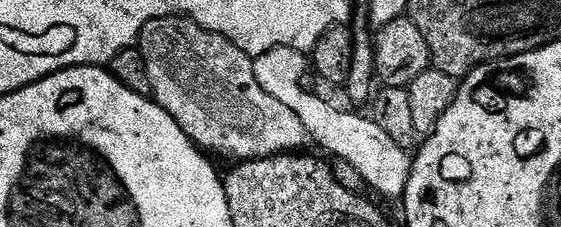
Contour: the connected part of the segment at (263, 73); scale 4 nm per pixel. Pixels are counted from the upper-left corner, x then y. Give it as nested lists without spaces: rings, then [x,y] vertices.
[[[274,47],[270,51],[266,51],[254,60],[254,73],[258,75],[258,83],[262,83],[262,91],[274,95],[274,99],[278,99],[278,103],[282,103],[285,107],[290,107],[290,111],[294,111],[294,115],[298,115],[298,119],[302,119],[302,127],[306,127],[309,138],[314,142],[317,141],[322,148],[338,161],[351,163],[358,170],[358,175],[362,175],[365,186],[376,193],[381,193],[384,197],[403,198],[406,191],[406,183],[410,183],[410,171],[412,170],[412,157],[409,150],[405,146],[394,143],[394,139],[390,139],[390,135],[386,135],[386,131],[382,131],[382,127],[378,127],[378,123],[373,121],[371,116],[362,114],[360,111],[352,111],[356,113],[347,113],[344,109],[339,109],[336,105],[331,105],[326,98],[322,97],[319,92],[310,94],[301,88],[302,75],[310,69],[310,61],[305,54],[300,53],[297,49],[290,47]]]

